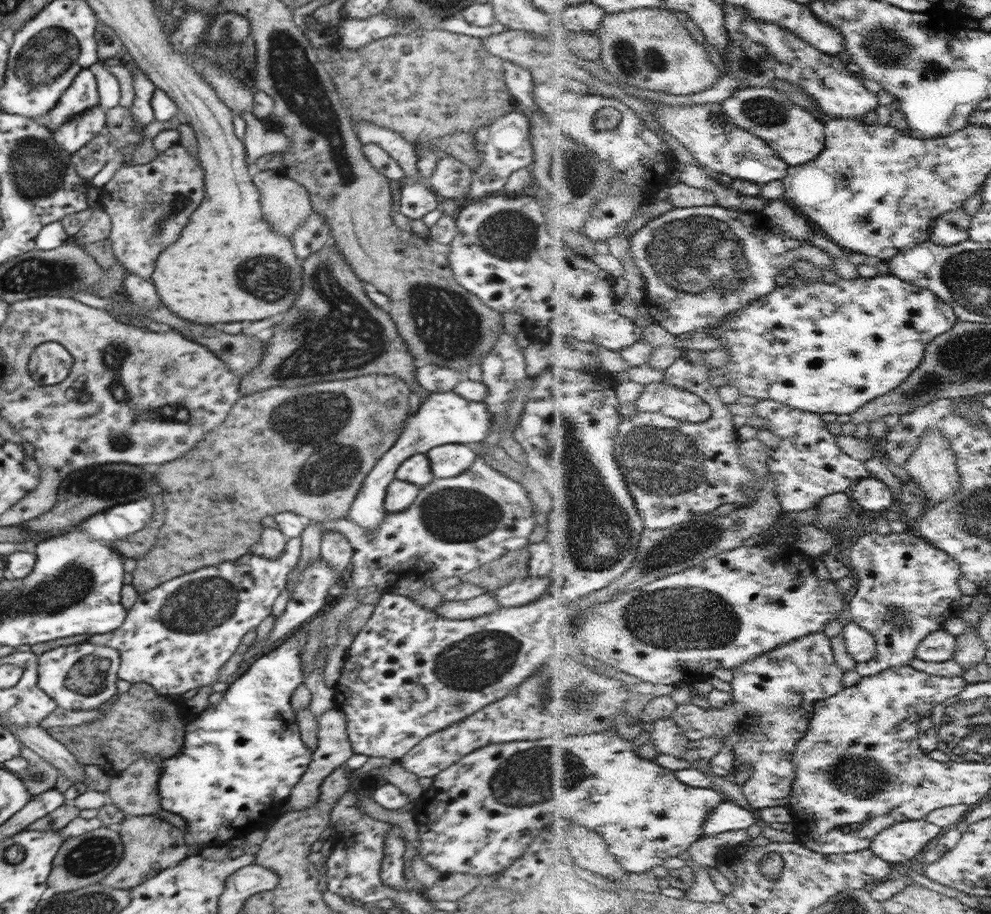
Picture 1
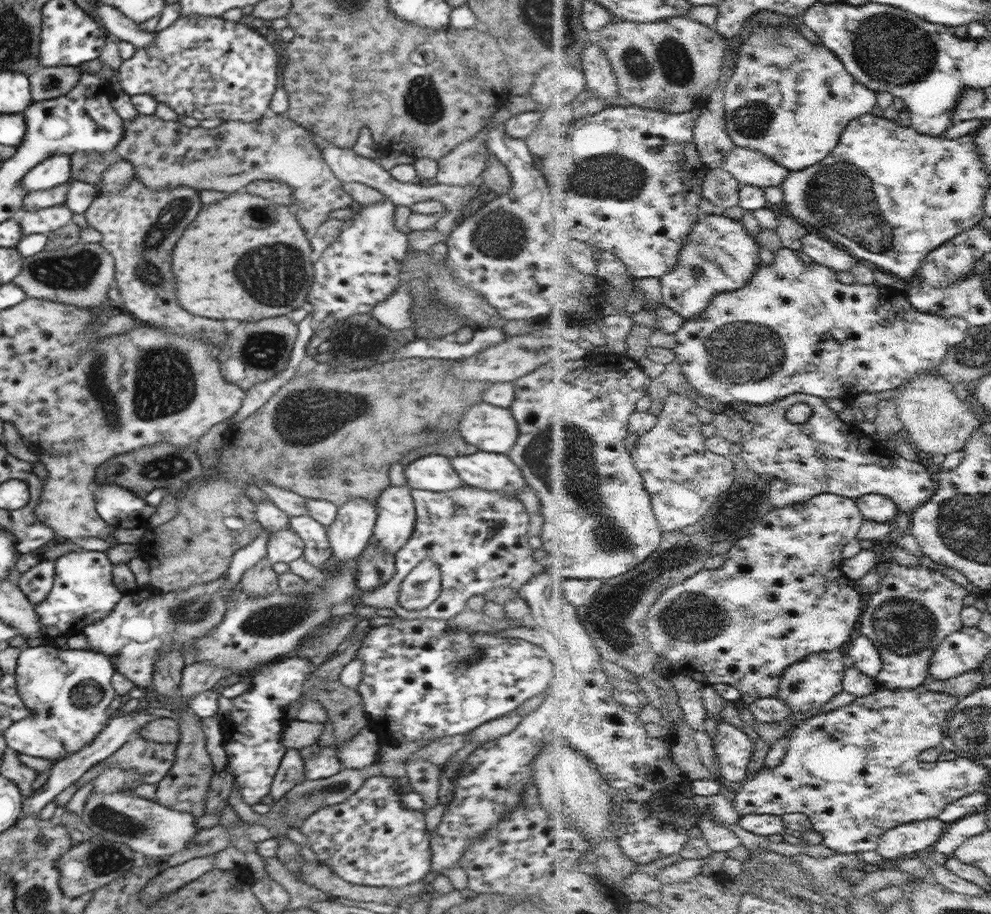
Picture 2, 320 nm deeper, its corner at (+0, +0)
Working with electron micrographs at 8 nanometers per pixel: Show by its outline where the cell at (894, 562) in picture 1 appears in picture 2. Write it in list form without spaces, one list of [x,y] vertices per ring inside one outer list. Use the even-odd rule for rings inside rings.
[[[894,560],[885,566],[888,570],[886,576],[872,595],[872,599],[866,602],[861,631],[875,641],[883,654],[885,665],[883,671],[877,676],[878,684],[894,690],[918,688],[926,684],[927,679],[932,675],[931,664],[940,645],[948,639],[948,636],[965,628],[963,612],[967,607],[964,605],[964,600],[968,596],[968,590],[962,584],[948,578],[946,574],[928,566],[918,564],[915,568],[908,568]]]

